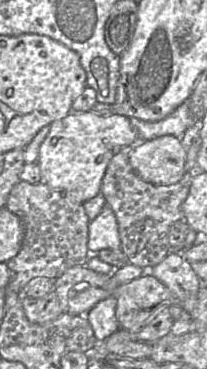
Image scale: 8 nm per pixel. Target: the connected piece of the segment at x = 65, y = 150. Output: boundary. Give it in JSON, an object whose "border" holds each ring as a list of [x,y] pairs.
{"border":[[[92,111],[73,112],[51,123],[45,140],[39,148],[38,165],[41,171],[41,182],[55,190],[62,190],[74,202],[83,204],[85,201],[101,193],[101,184],[108,163],[119,150],[138,139],[137,132],[132,127],[129,118],[113,113],[102,116]]]}

